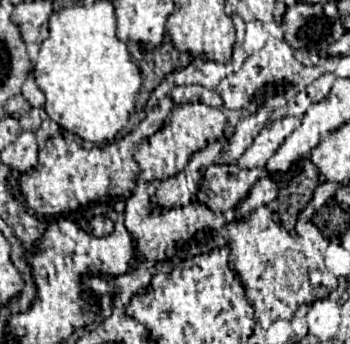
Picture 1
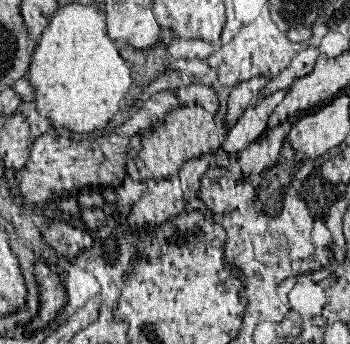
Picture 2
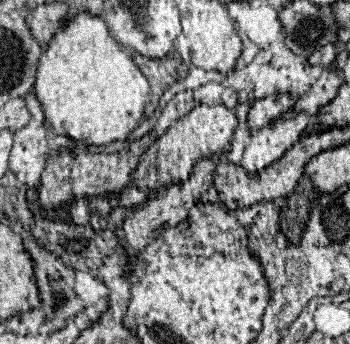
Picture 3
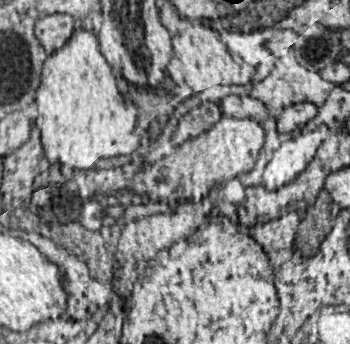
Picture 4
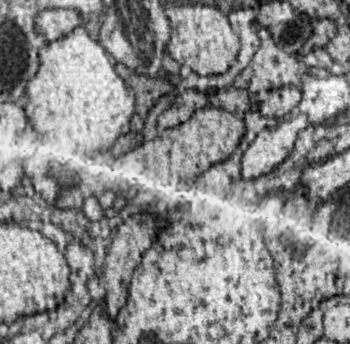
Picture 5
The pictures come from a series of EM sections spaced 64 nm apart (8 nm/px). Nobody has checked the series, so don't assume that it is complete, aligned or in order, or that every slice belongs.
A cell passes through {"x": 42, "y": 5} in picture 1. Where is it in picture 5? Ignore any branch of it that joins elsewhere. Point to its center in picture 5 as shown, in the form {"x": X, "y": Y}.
{"x": 55, "y": 24}

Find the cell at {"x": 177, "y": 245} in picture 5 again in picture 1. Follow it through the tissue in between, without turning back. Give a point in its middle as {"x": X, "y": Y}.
{"x": 199, "y": 312}

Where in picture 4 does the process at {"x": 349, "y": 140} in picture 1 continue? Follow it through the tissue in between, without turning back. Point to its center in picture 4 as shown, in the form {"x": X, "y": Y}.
{"x": 349, "y": 189}

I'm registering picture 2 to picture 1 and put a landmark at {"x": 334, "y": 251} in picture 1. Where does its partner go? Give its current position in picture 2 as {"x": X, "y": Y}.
{"x": 316, "y": 230}

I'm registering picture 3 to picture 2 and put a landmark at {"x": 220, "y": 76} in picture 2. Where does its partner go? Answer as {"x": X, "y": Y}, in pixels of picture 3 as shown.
{"x": 233, "y": 97}

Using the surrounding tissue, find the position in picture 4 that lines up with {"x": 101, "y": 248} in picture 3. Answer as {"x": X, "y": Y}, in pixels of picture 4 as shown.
{"x": 111, "y": 252}

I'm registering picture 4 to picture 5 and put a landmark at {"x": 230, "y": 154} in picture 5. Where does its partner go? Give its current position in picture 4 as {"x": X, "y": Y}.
{"x": 255, "y": 166}

